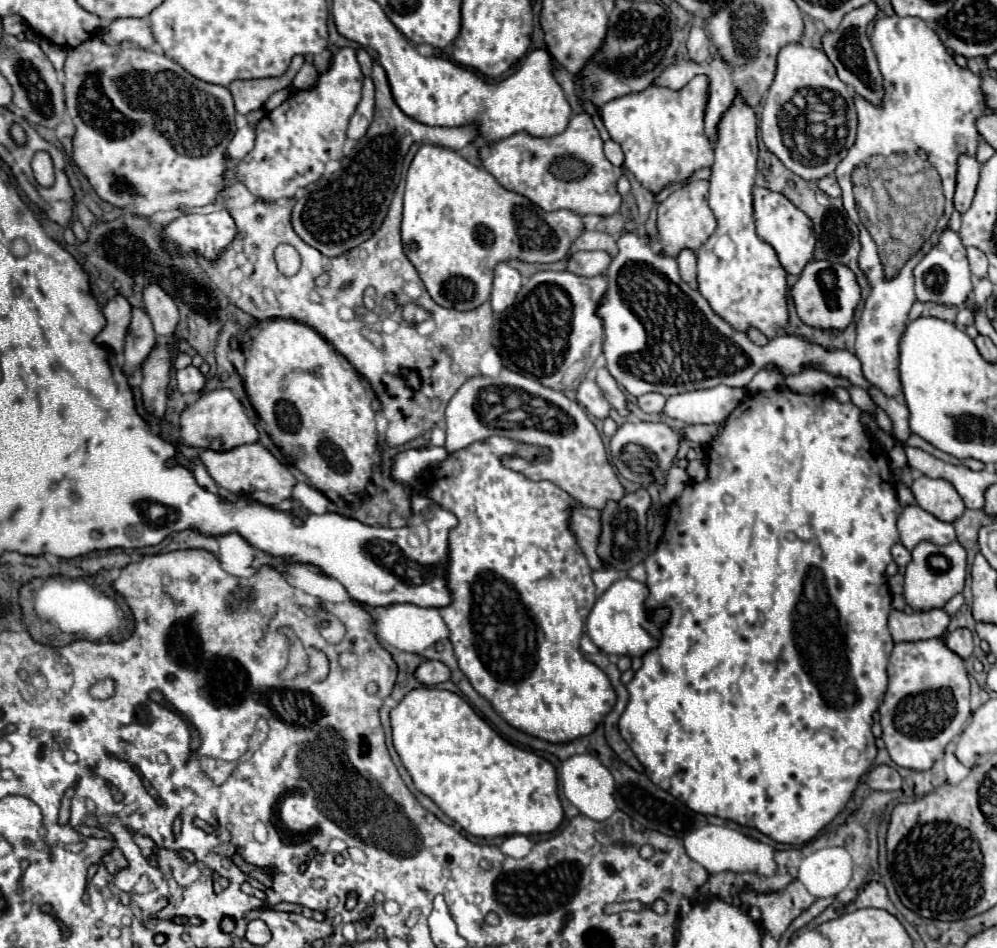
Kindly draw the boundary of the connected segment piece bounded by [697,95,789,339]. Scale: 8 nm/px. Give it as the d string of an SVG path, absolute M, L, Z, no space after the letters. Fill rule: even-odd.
M741 95L733 99L731 107L717 123L715 163L711 171L709 207L717 219L717 229L697 249L697 289L709 301L711 309L735 331L747 333L755 327L773 339L779 329L785 329L789 323L787 273L781 267L775 249L755 233L751 191L757 175L757 119L755 109L747 105ZM721 235L727 235L735 243L735 255L729 261L715 253L715 243Z

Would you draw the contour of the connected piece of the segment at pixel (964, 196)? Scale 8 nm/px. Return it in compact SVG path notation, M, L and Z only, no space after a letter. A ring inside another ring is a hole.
M959 155L957 159L957 185L955 185L955 209L965 213L971 207L975 187L979 181L979 161L969 155Z

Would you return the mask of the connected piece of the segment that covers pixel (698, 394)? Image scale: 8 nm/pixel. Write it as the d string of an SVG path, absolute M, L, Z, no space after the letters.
M717 385L703 391L687 391L667 397L663 413L675 421L689 425L697 423L723 423L729 413L743 401L745 389Z

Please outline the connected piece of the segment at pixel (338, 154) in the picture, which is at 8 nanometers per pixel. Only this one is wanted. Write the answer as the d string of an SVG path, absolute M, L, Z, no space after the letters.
M343 47L333 55L333 65L319 75L319 81L313 89L309 91L297 91L293 93L283 105L267 113L259 125L257 125L257 137L255 137L255 147L249 155L245 155L235 167L229 167L225 171L225 181L237 181L245 185L259 201L265 203L275 203L281 197L295 197L295 191L301 187L307 187L309 183L317 181L323 171L327 161L331 159L341 159L343 157L343 145L347 139L347 125L349 119L361 99L361 85L363 85L363 73L361 65L357 61L355 49Z

